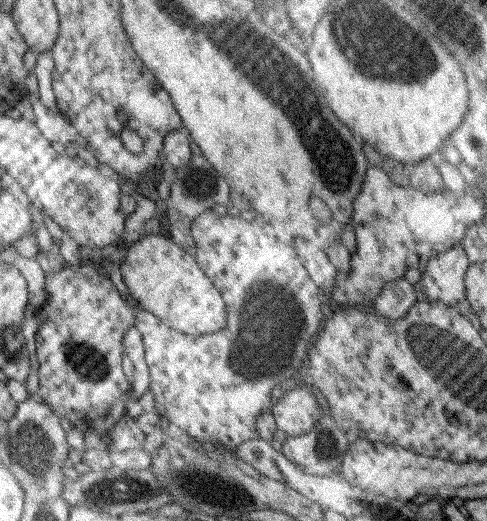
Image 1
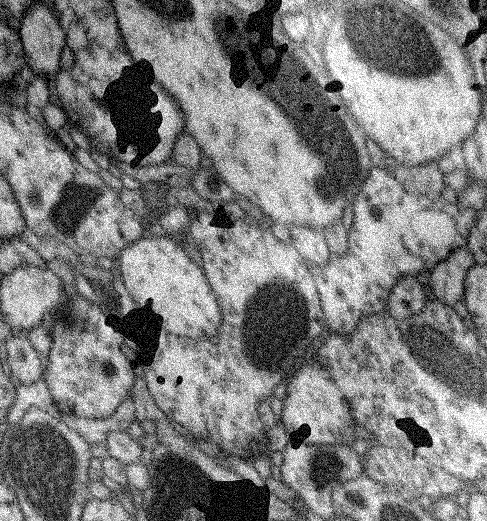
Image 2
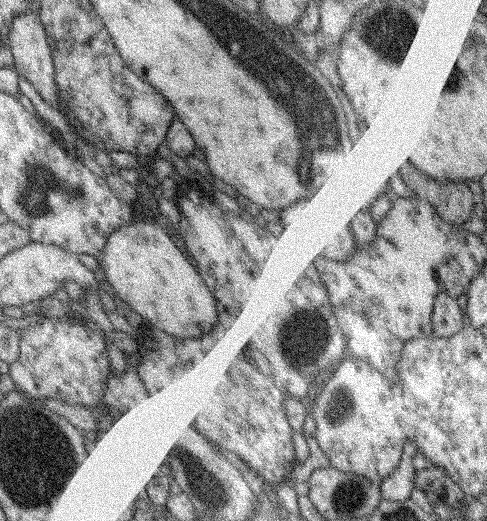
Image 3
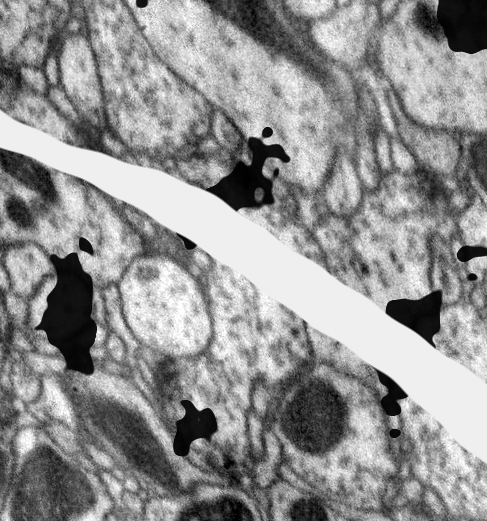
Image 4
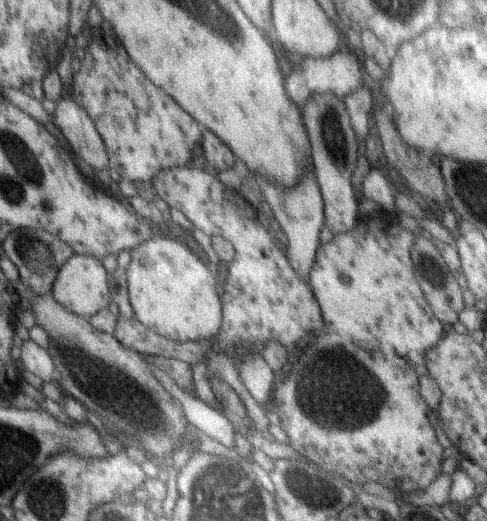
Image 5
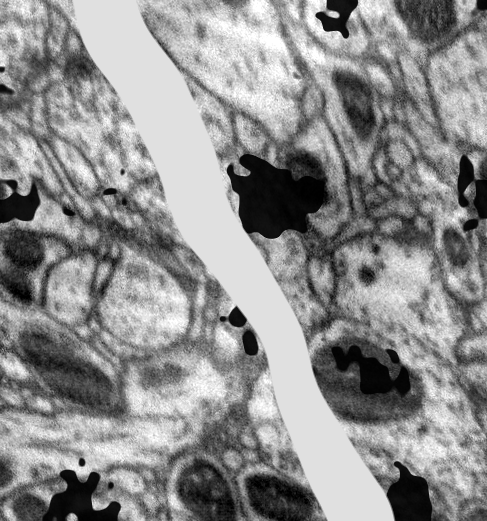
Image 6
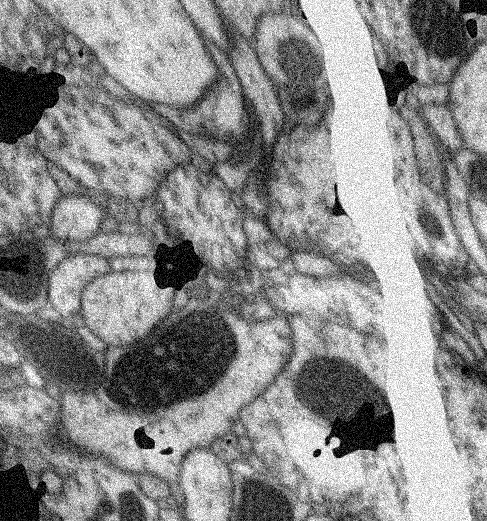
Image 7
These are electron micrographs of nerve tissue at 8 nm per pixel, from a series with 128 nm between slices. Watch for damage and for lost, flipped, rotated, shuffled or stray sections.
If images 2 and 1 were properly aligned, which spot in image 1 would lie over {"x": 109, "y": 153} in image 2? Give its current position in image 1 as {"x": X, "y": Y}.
{"x": 109, "y": 153}

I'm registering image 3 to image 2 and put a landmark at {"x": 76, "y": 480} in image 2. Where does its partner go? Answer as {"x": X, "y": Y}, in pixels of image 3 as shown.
{"x": 54, "y": 465}

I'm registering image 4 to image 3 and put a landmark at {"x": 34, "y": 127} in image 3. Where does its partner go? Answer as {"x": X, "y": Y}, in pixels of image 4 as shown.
{"x": 60, "y": 125}

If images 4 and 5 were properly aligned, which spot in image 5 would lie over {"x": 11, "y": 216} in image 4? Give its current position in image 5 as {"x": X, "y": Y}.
{"x": 16, "y": 208}

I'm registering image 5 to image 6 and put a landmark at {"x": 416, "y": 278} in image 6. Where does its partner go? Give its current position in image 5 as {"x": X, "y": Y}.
{"x": 396, "y": 286}

